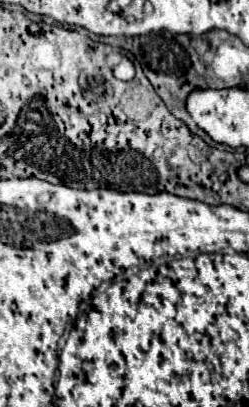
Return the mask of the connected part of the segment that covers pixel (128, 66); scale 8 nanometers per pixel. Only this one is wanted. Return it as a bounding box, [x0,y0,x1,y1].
[113,57,135,81]

